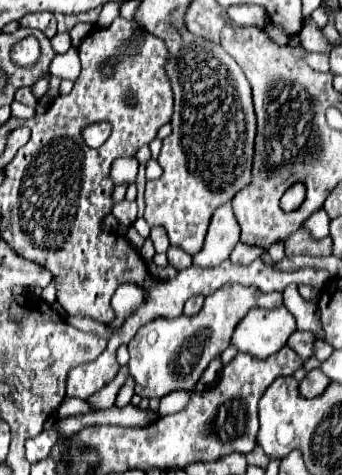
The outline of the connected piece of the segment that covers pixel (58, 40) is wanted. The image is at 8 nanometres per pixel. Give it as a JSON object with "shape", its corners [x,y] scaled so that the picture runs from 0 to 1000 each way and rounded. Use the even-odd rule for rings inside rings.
{"shape":[[[164,72],[164,76],[152,80],[152,97],[158,97],[158,105],[164,105],[170,114],[199,109],[199,105],[211,101],[211,80],[205,80],[205,72]]]}

